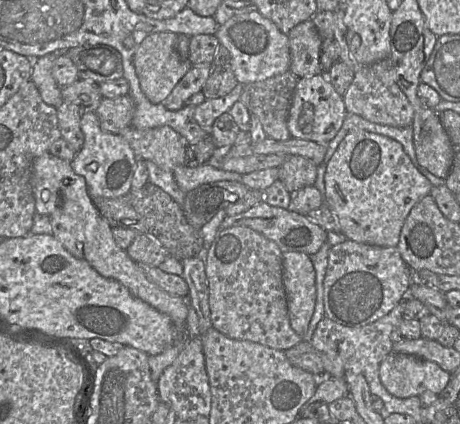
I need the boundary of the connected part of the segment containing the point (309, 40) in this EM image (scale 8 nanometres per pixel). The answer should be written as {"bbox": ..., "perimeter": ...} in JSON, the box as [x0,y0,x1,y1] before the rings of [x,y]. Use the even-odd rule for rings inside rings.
{"bbox":[288,19,322,77],"perimeter":[[[312,19],[296,25],[288,33],[290,50],[289,70],[297,77],[311,77],[322,74],[320,48],[322,38]]]}

